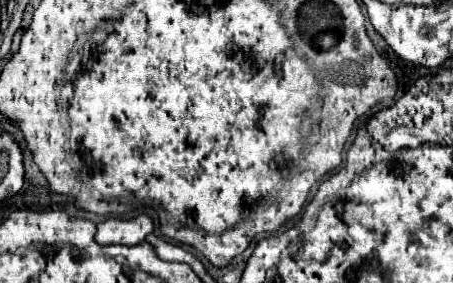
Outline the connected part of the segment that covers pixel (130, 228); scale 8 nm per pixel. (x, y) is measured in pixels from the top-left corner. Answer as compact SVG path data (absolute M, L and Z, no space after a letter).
M139 215L133 219L105 219L97 225L95 241L99 245L139 245L153 233L153 219L149 215Z

